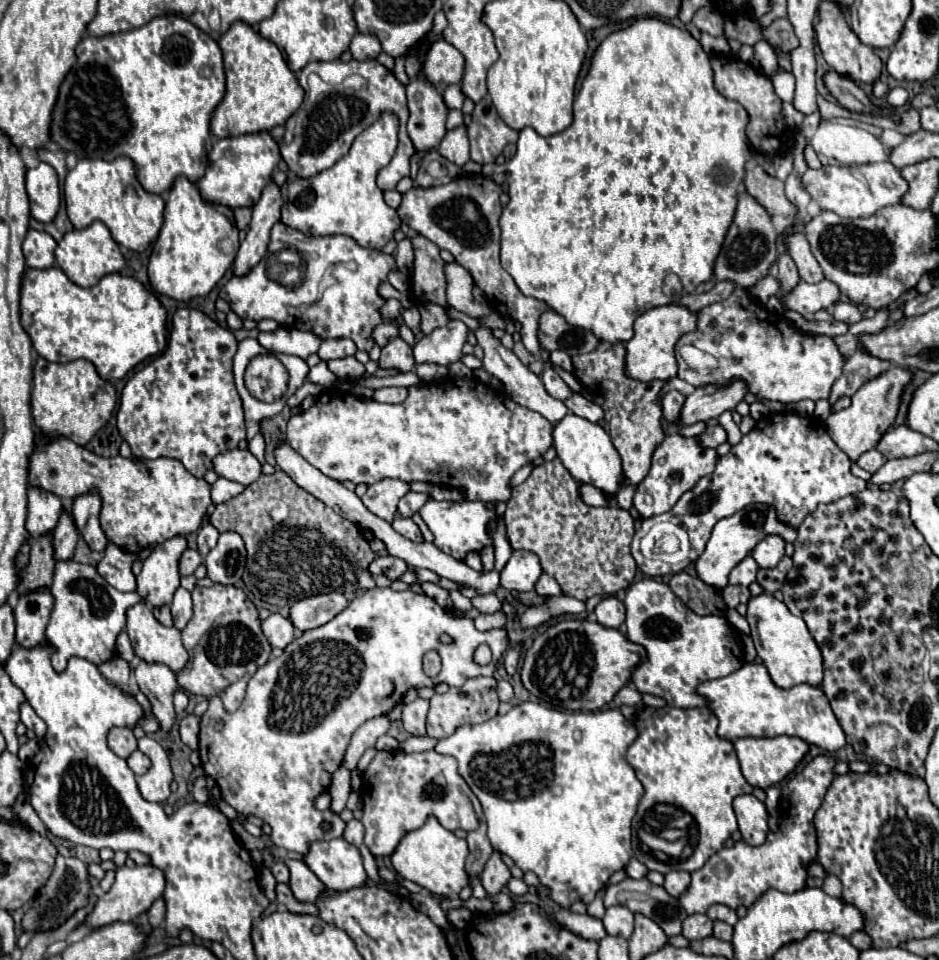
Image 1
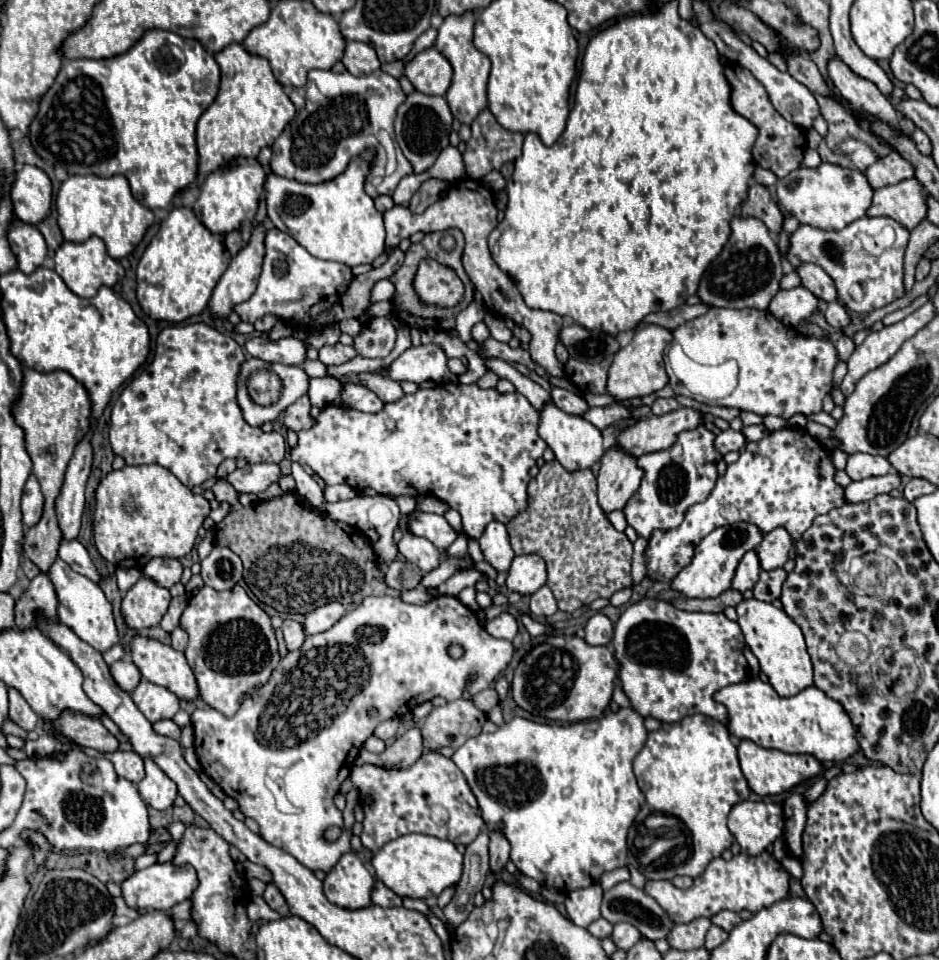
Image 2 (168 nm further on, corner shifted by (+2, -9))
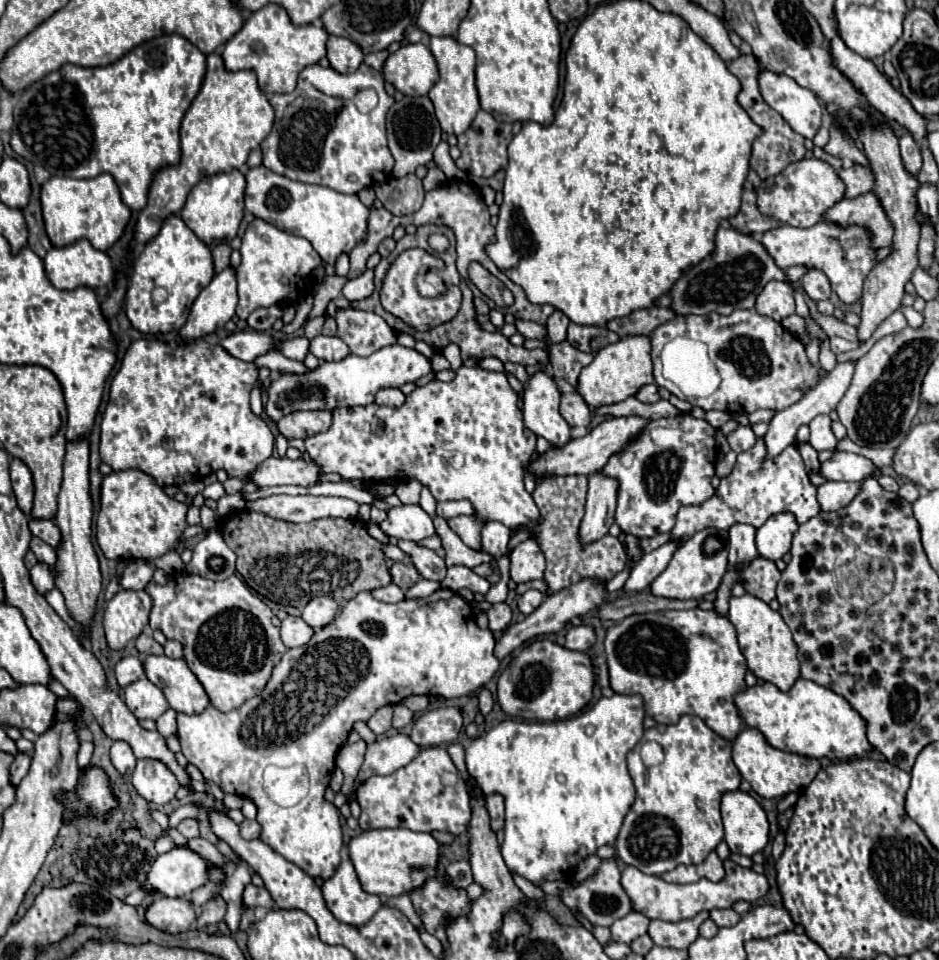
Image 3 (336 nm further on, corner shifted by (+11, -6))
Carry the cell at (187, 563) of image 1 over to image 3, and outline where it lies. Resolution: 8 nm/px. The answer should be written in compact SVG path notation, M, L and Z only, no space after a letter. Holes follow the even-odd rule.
M134 559L128 563L120 577L120 587L122 589L144 589L156 571L156 565L146 561L146 559Z

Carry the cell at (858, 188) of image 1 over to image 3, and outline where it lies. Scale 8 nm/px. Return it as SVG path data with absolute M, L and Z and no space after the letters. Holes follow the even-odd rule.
M802 159L798 163L790 163L784 171L778 175L772 175L770 179L764 179L758 189L758 209L764 215L770 215L772 219L778 219L780 223L792 225L792 227L812 227L818 223L824 213L834 207L838 201L844 199L846 185L838 177L838 173L832 169L830 163L820 159Z

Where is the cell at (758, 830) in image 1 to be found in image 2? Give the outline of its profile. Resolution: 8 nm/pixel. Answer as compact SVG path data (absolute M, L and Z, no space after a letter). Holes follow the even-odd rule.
M739 802L731 808L729 830L743 854L757 856L783 834L783 808L771 802Z

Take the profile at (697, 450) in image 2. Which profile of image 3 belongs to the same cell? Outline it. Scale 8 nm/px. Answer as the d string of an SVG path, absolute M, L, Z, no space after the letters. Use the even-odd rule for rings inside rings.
M678 415L672 419L652 421L652 425L636 441L632 441L626 451L622 455L612 455L602 469L604 475L620 481L616 523L624 533L638 539L668 533L672 531L676 513L682 505L702 503L714 495L710 479L714 475L718 451L714 429L704 419ZM650 437L656 441L656 445ZM624 455L630 455L630 459L624 461Z

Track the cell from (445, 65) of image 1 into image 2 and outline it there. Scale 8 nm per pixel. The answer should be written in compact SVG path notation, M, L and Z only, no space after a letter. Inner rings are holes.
M435 48L419 52L405 64L405 76L415 86L415 90L423 94L445 96L447 88L451 86L451 74L451 64Z

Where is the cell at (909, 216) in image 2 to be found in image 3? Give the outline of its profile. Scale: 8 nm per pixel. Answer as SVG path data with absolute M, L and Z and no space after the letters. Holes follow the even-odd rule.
M874 191L854 199L842 199L842 203L826 211L826 219L834 219L834 223L862 223L874 235L874 247L878 249L888 247L894 237L894 225Z

